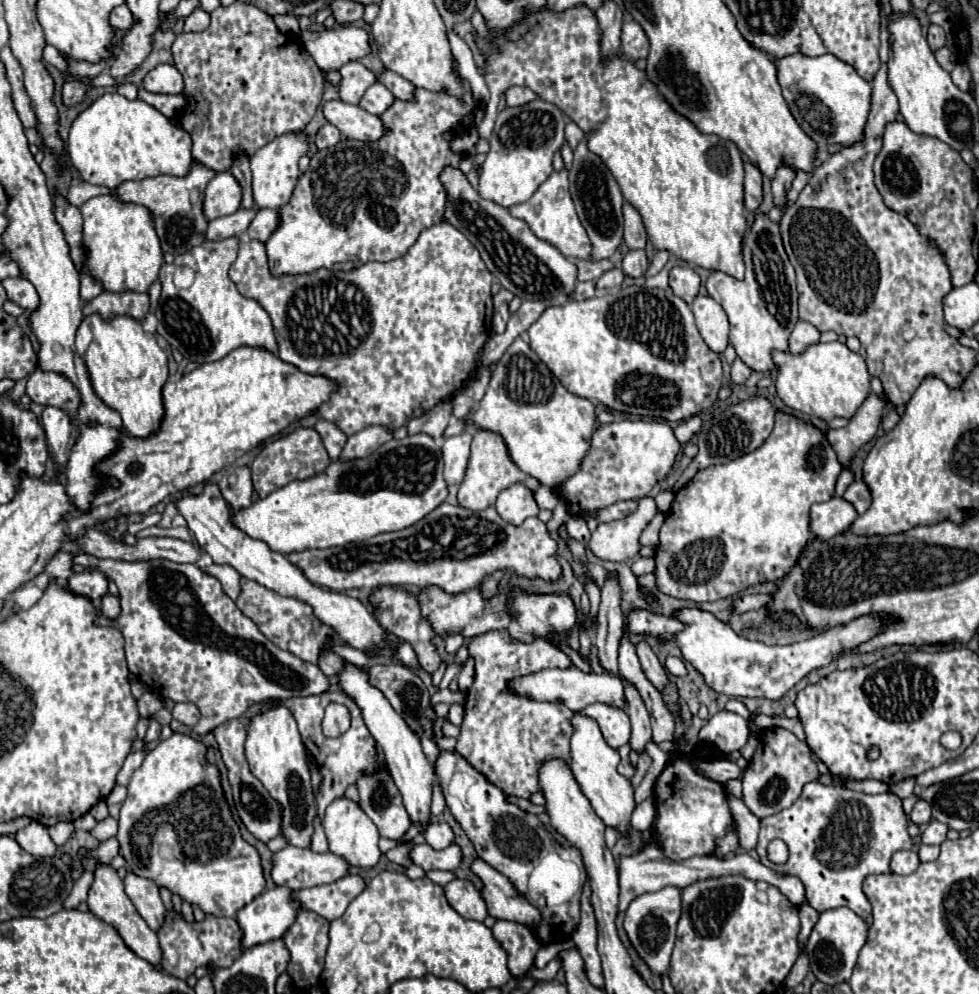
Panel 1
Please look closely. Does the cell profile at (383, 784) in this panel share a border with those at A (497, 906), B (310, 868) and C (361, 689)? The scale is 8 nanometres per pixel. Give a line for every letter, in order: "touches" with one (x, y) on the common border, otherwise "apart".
A: apart
B: apart
C: touches (399, 794)

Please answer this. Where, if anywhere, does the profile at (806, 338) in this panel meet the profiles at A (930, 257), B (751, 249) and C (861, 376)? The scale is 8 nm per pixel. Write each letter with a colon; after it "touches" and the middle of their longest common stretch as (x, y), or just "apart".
A: touches (811, 324)
B: touches (790, 335)
C: touches (805, 349)

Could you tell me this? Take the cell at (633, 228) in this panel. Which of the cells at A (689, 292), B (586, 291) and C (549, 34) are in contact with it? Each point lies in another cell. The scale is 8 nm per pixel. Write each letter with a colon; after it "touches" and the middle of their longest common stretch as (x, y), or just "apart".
A: apart
B: apart
C: touches (641, 218)

